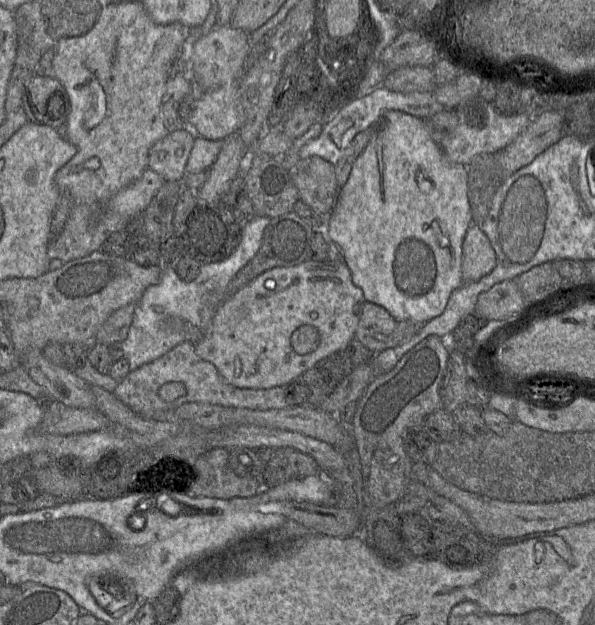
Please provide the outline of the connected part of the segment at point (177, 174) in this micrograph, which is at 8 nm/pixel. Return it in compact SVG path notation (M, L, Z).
M190 129L169 132L149 151L148 169L165 181L182 181L186 164L196 137Z

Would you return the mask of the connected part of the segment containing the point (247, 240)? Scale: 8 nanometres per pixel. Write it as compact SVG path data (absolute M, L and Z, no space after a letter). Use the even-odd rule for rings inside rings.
M256 216L242 228L242 238L236 250L226 259L219 262L202 263L195 279L185 282L179 278L174 265L162 265L162 273L158 283L149 286L134 303L133 320L127 338L122 342L124 358L129 362L130 371L149 363L170 351L178 344L188 340L188 324L200 330L201 310L204 306L221 305L223 293L236 273L243 268L259 251L264 230L271 218Z

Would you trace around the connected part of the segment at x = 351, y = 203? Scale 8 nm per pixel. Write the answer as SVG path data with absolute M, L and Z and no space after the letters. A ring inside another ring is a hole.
M389 110L382 114L374 137L353 163L349 178L339 189L335 206L327 217L328 238L343 254L343 261L351 271L352 281L362 290L366 301L382 306L397 321L413 320L425 323L444 312L451 293L463 284L462 245L469 226L473 224L467 181L466 166L451 162L445 156L431 137L426 120L398 110Z

